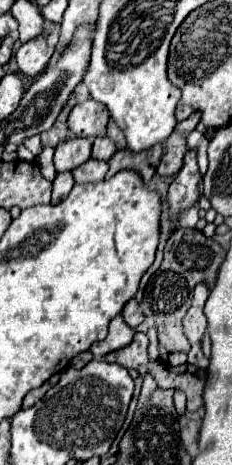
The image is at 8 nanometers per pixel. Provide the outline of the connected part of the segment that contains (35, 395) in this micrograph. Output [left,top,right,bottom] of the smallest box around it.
[23,382,51,408]

